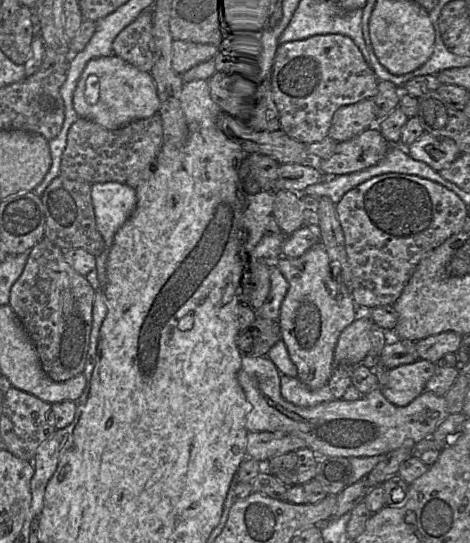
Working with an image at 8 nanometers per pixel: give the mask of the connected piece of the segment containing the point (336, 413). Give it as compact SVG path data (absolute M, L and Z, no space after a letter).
M242 356L238 381L247 400L245 426L249 432L284 431L302 438L308 448L318 457L369 457L385 455L401 447L407 440L415 443L431 437L436 428L450 414L443 396L423 391L406 406L395 406L385 399L381 389L377 388L355 401L333 399L311 407L299 407L286 401L280 390L281 373L266 356Z

